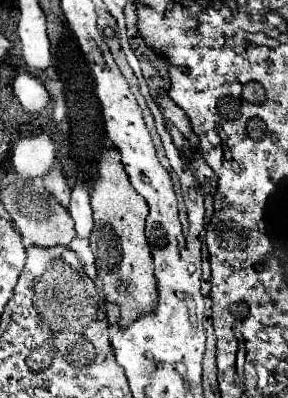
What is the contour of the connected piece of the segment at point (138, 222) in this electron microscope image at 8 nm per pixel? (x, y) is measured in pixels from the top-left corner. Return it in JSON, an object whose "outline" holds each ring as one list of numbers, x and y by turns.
{"outline":[[106,148,98,158,98,180,92,188,90,204,94,210,94,228,90,234,90,246,96,256,98,276,104,282,104,298,106,302,116,304,120,308,118,324,128,326,138,316,154,308,158,290,156,290,148,240,144,236,148,204,132,188,116,148]]}

